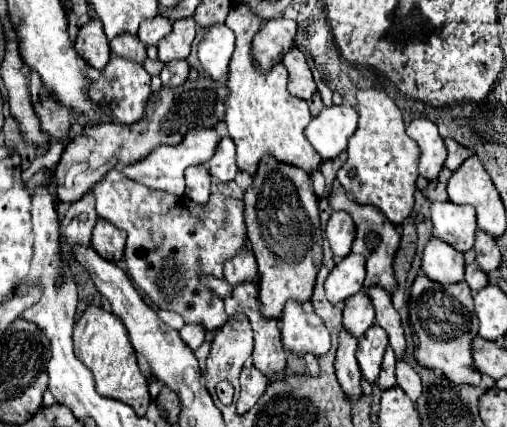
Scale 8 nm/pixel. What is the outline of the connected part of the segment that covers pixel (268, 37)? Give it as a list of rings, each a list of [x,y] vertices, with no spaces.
[[[267,20],[253,38],[253,64],[257,64],[261,72],[269,72],[275,64],[283,60],[285,52],[291,50],[295,32],[297,24],[293,20]]]

